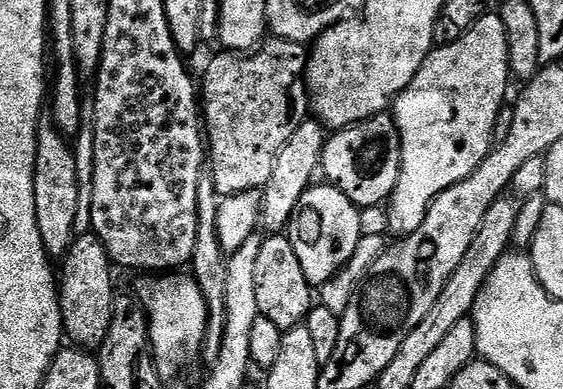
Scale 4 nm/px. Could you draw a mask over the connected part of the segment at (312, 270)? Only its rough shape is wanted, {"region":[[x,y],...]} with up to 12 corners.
{"region":[[312,184],[286,236],[323,286],[355,261],[359,206]]}

